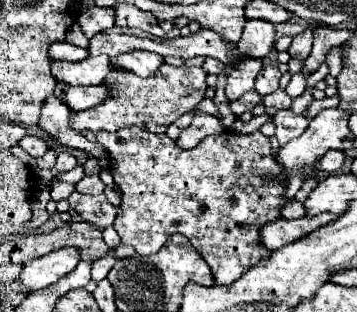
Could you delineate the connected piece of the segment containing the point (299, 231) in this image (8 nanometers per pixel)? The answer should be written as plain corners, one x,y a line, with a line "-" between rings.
320,214
320,216
314,216
314,218
306,216
306,218
298,218
298,220
278,218
278,220
268,222
260,228
260,244
266,246
268,250
282,248
290,242
296,242
298,238
304,238
306,234
310,234
318,226
332,222
334,218
336,216
332,216
332,214

